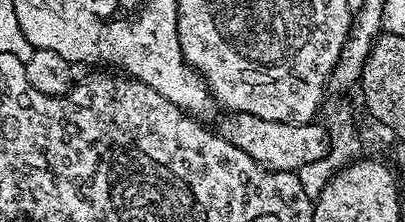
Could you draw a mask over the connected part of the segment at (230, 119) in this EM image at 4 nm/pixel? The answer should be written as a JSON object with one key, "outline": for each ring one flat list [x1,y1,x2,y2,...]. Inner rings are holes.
{"outline":[[246,112,226,113,223,122,217,126,218,133,225,140,239,146,244,153,251,154,262,167,273,171,300,171,304,165,321,161,329,155,334,142,334,135,328,131,324,123,310,122,307,124,291,124,267,122]]}

